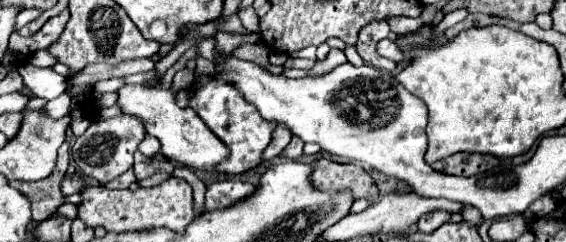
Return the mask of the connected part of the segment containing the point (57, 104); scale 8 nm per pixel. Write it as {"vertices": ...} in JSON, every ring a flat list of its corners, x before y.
{"vertices":[[64,91,60,97,56,97,54,101,48,101,44,109,48,109,48,115,54,119,60,119,70,112,70,104,72,93]]}

